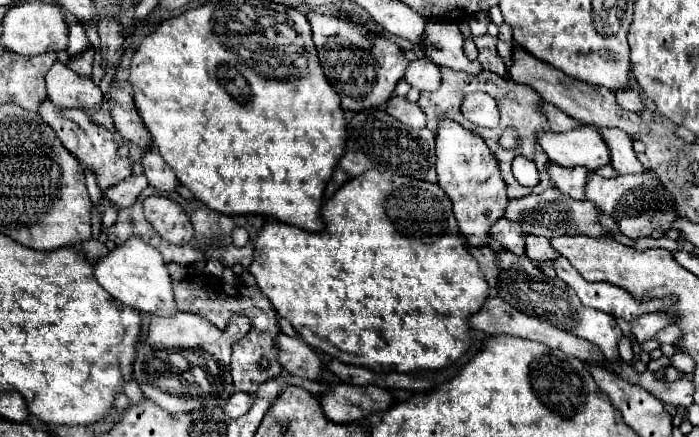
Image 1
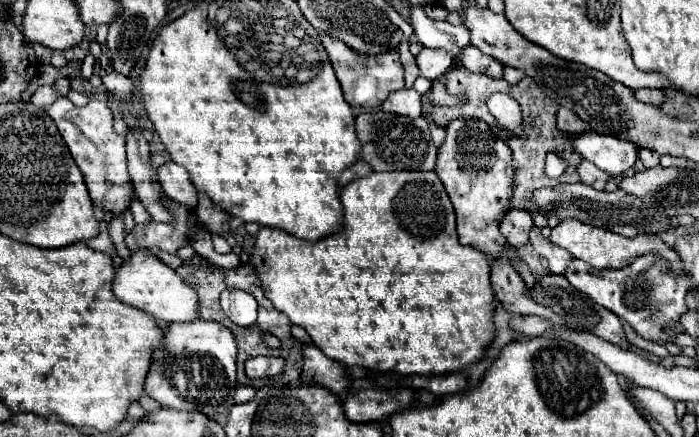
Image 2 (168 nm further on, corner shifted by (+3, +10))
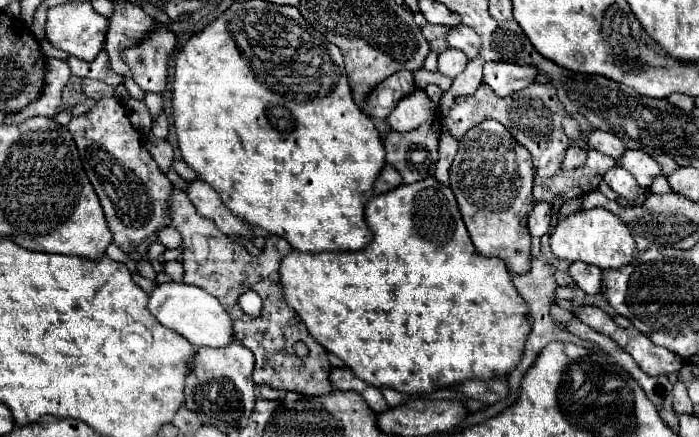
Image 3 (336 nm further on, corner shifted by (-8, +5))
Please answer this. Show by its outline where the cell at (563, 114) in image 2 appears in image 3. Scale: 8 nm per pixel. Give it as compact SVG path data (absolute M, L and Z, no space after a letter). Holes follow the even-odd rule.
M591 130L589 136L587 136L587 144L589 144L589 148L595 148L595 150L599 150L603 154L613 156L615 160L625 150L623 142L617 136L613 136L611 132L603 132L603 130Z

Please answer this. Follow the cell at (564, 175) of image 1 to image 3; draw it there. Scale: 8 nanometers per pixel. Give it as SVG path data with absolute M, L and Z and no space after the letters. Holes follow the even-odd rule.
M619 166L607 170L605 176L603 176L603 182L609 184L619 196L623 196L627 200L635 200L639 194L643 194L643 190L635 182L635 178L627 170L623 170Z

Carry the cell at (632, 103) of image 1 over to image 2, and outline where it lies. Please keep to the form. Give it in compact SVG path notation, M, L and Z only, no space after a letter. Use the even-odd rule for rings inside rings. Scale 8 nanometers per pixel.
M638 89L636 91L636 99L650 103L650 105L662 105L664 97L666 97L666 93L660 89Z

